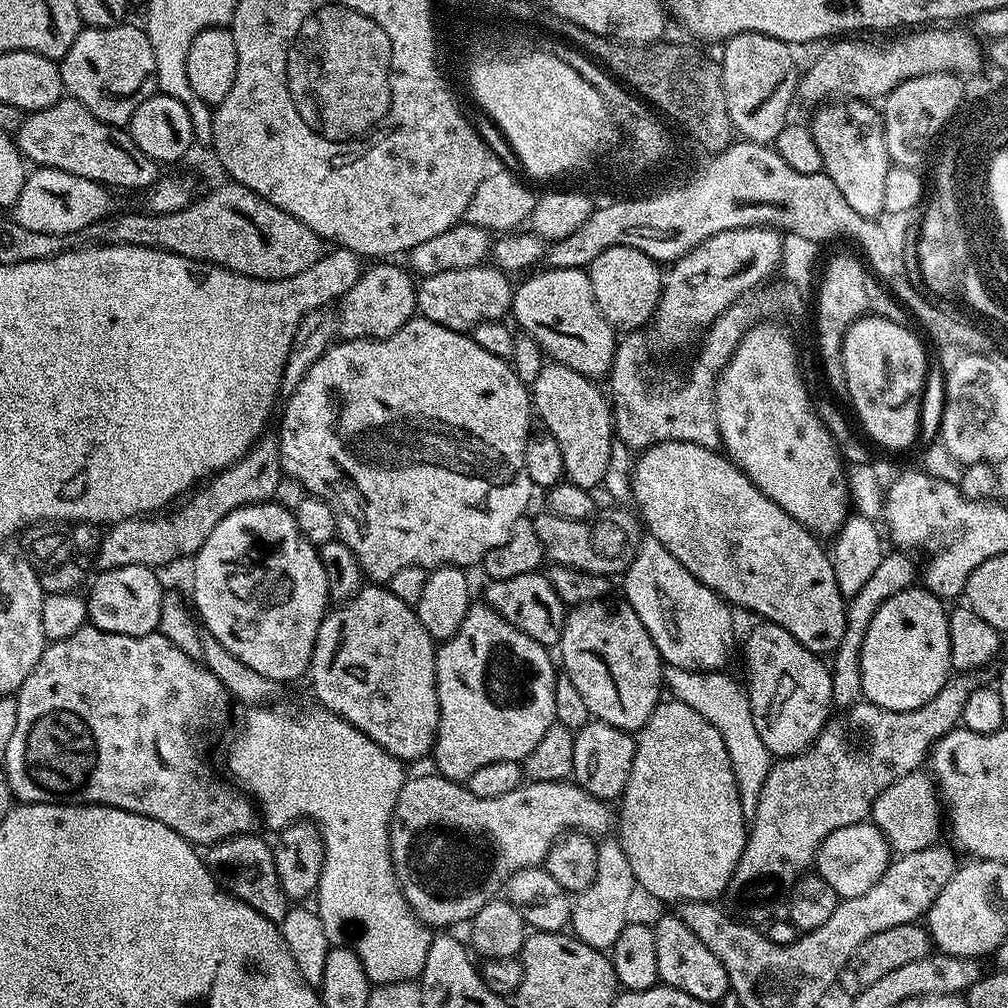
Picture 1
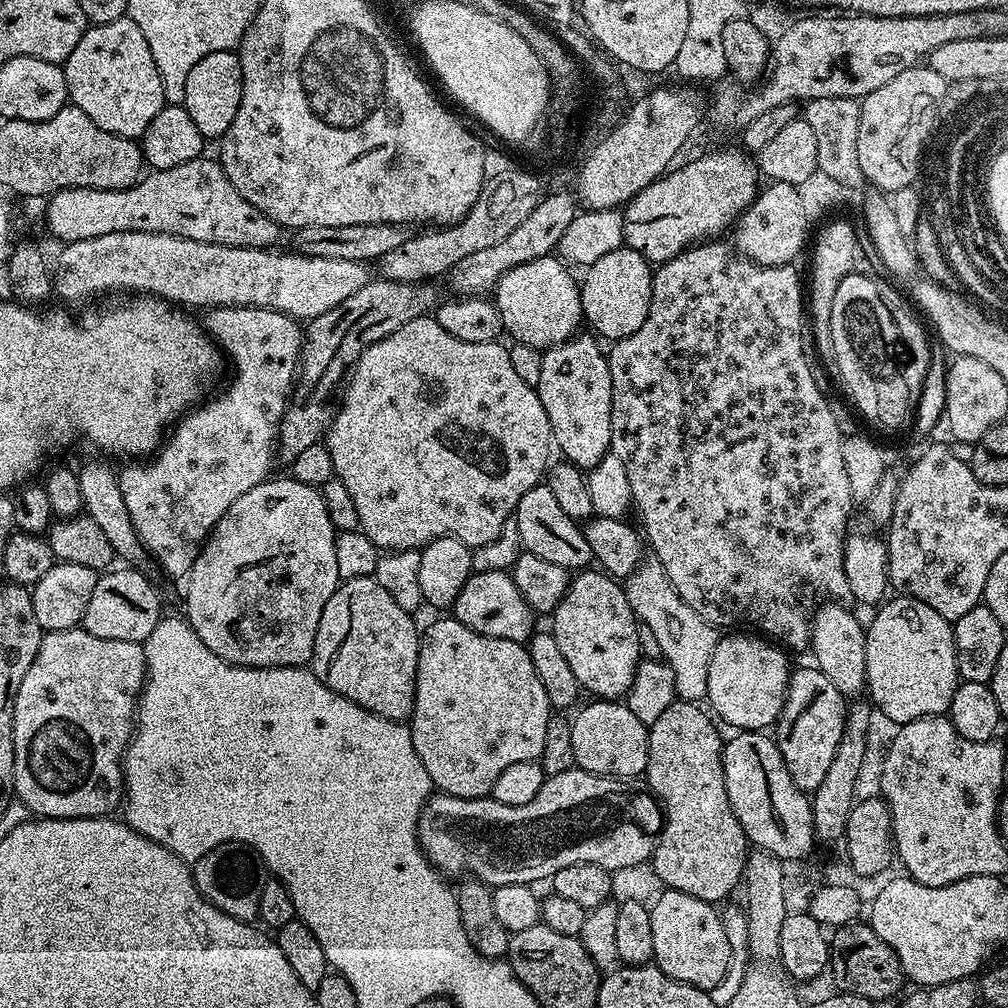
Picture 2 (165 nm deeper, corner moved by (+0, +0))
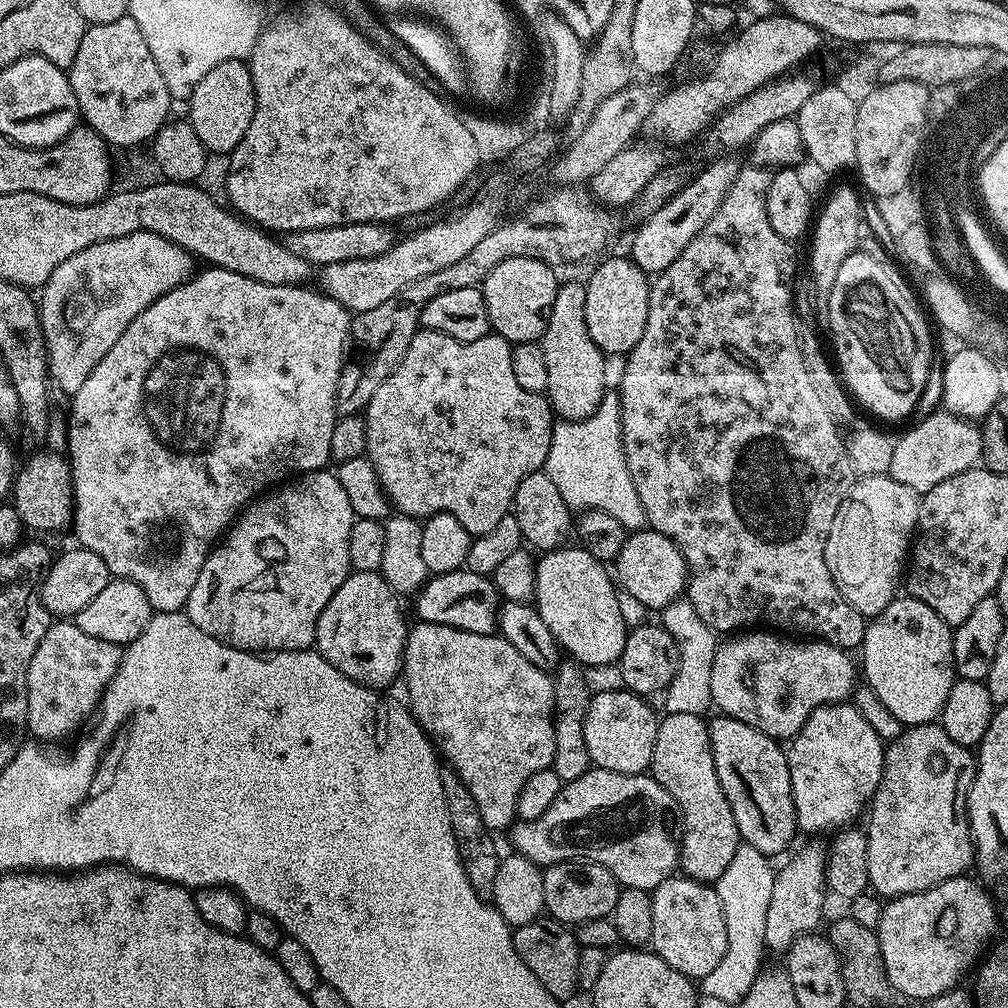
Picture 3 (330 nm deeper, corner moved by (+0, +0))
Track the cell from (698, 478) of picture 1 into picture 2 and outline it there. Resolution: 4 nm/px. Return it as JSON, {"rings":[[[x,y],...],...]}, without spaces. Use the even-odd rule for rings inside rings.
{"rings":[[[824,602],[820,609],[815,609],[812,621],[812,639],[810,652],[816,655],[815,667],[820,669],[830,682],[845,698],[856,698],[865,691],[866,681],[866,646],[864,645],[865,625],[856,621],[850,609],[840,602]]]}

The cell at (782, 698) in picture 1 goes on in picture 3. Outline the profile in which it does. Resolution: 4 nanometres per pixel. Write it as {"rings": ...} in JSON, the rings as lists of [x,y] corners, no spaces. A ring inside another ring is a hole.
{"rings":[[[851,703],[815,708],[800,735],[792,737],[786,748],[797,829],[812,832],[808,834],[831,833],[859,821],[880,785],[885,747],[885,741]]]}

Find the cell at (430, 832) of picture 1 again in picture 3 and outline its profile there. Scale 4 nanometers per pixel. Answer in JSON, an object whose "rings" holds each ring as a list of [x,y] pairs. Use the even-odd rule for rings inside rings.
{"rings":[[[593,766],[582,778],[567,781],[563,785],[559,798],[552,804],[550,811],[542,814],[542,818],[525,820],[511,829],[510,835],[516,843],[515,851],[541,866],[587,858],[591,863],[601,864],[606,870],[610,870],[612,877],[621,886],[636,887],[651,893],[652,889],[657,888],[678,868],[678,840],[672,837],[671,830],[664,825],[665,797],[652,796],[652,792],[660,791],[660,782],[655,775],[631,776]]]}

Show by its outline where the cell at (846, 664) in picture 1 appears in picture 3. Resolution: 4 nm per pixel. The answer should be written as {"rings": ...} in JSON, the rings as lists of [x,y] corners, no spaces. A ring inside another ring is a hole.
{"rings":[[[812,838],[809,844],[804,844],[781,868],[778,868],[774,878],[774,894],[770,898],[770,910],[766,910],[766,942],[765,949],[769,953],[787,953],[788,948],[800,936],[815,933],[824,916],[824,892],[828,882],[828,854],[825,845],[819,844],[819,839]]]}

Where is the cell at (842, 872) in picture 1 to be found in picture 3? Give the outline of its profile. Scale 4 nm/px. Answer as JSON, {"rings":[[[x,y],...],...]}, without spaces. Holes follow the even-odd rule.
{"rings":[[[723,714],[717,717],[713,724],[711,721],[707,725],[708,741],[712,744],[712,768],[720,783],[722,800],[728,803],[732,820],[740,831],[739,839],[766,856],[780,854],[798,830],[785,749],[746,722]]]}

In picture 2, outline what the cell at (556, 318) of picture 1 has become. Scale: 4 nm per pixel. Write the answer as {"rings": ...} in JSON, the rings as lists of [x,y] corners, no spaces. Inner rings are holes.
{"rings":[[[555,255],[539,256],[536,260],[514,266],[496,283],[494,303],[504,323],[503,331],[507,335],[509,332],[515,343],[529,344],[535,348],[547,350],[556,344],[565,344],[566,341],[577,335],[579,328],[576,327],[584,320],[584,311],[580,301],[580,284],[577,277],[575,280],[567,270],[569,271],[565,261]]]}

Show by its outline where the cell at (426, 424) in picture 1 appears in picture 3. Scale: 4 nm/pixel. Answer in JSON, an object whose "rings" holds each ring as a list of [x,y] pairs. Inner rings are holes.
{"rings":[[[429,328],[417,330],[414,334],[402,362],[398,362],[398,366],[390,374],[390,378],[386,378],[386,382],[382,382],[382,386],[378,386],[378,394],[374,394],[374,398],[368,404],[366,413],[363,415],[368,430],[367,455],[370,457],[372,465],[376,467],[384,491],[388,493],[397,513],[427,518],[436,512],[449,512],[454,514],[454,518],[458,518],[458,522],[462,522],[462,526],[466,526],[468,533],[475,538],[494,530],[494,526],[498,526],[498,522],[502,522],[502,518],[513,511],[516,487],[522,482],[522,478],[541,471],[550,454],[554,413],[552,405],[541,393],[522,390],[522,386],[518,386],[518,382],[514,378],[514,366],[510,366],[511,357],[512,344],[495,334],[478,338],[478,342],[458,342],[446,334],[435,332]]]}

